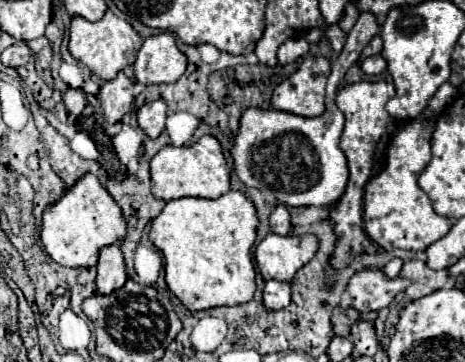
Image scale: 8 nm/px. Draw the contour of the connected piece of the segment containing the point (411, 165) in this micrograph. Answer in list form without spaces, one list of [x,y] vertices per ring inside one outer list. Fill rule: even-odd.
[[[413,118],[397,122],[397,132],[387,146],[387,164],[365,186],[363,198],[363,228],[367,236],[383,250],[425,250],[449,232],[449,220],[435,214],[431,200],[419,188],[417,178],[431,158],[431,136],[435,130],[433,120]]]

